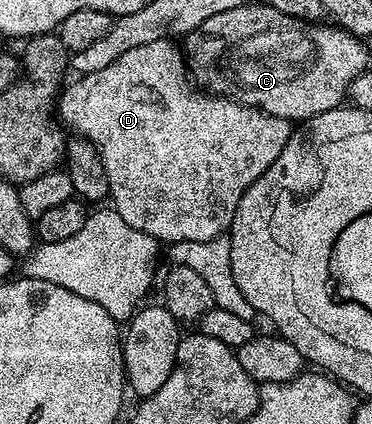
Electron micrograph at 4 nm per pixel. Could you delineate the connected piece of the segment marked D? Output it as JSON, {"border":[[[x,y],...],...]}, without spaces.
{"border":[[[173,39],[161,40],[148,42],[148,46],[136,46],[136,50],[128,50],[128,54],[123,54],[120,58],[116,58],[116,62],[104,66],[104,70],[96,70],[96,74],[74,78],[70,85],[67,83],[61,89],[56,103],[57,119],[67,129],[70,127],[75,137],[92,142],[96,146],[104,162],[104,170],[108,170],[109,199],[112,201],[114,211],[120,214],[120,218],[124,218],[124,222],[128,222],[128,226],[148,234],[166,246],[176,242],[208,242],[212,238],[229,233],[230,223],[236,214],[236,206],[240,206],[240,198],[244,198],[248,186],[252,186],[252,182],[256,182],[256,178],[260,178],[260,174],[264,174],[264,170],[268,170],[268,166],[272,166],[276,158],[280,158],[280,150],[284,150],[292,131],[289,120],[276,118],[272,114],[261,112],[258,108],[250,108],[247,104],[227,100],[224,96],[207,94],[199,90],[188,79],[183,49],[179,45],[177,48],[174,44],[177,43]]]}

